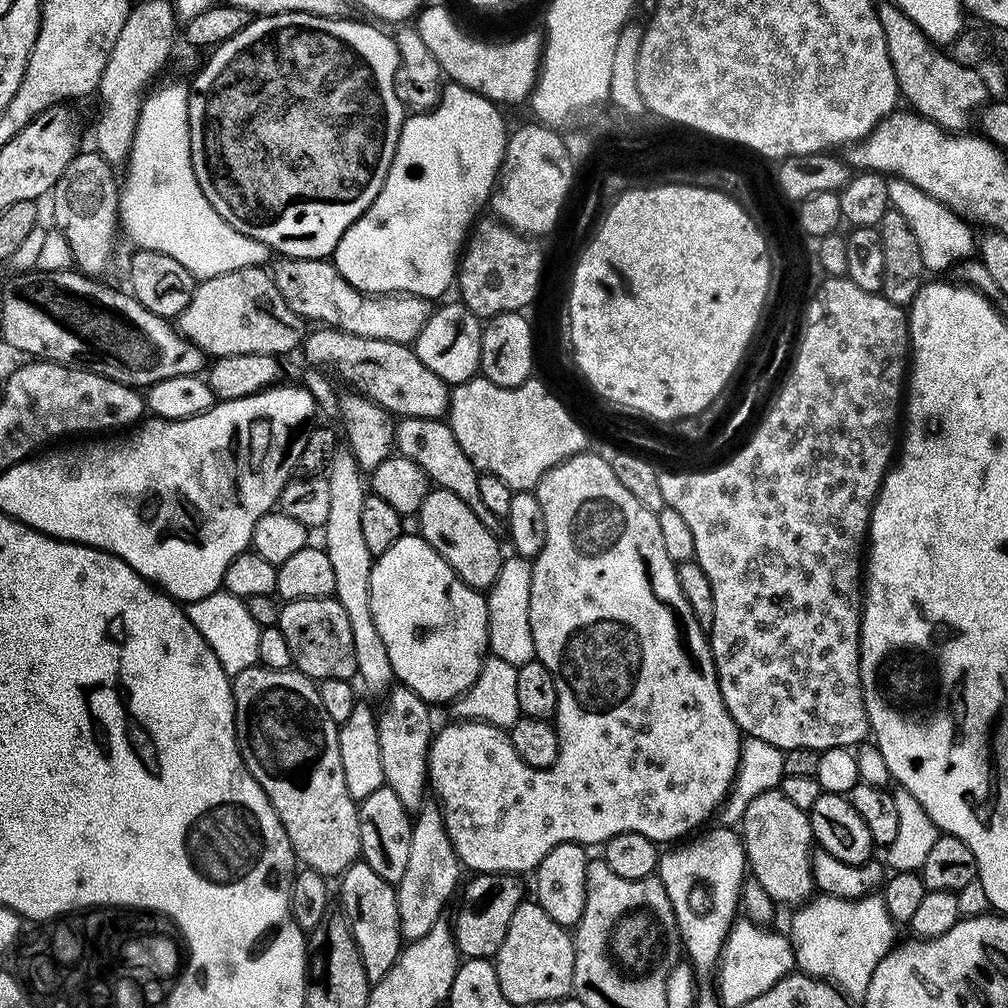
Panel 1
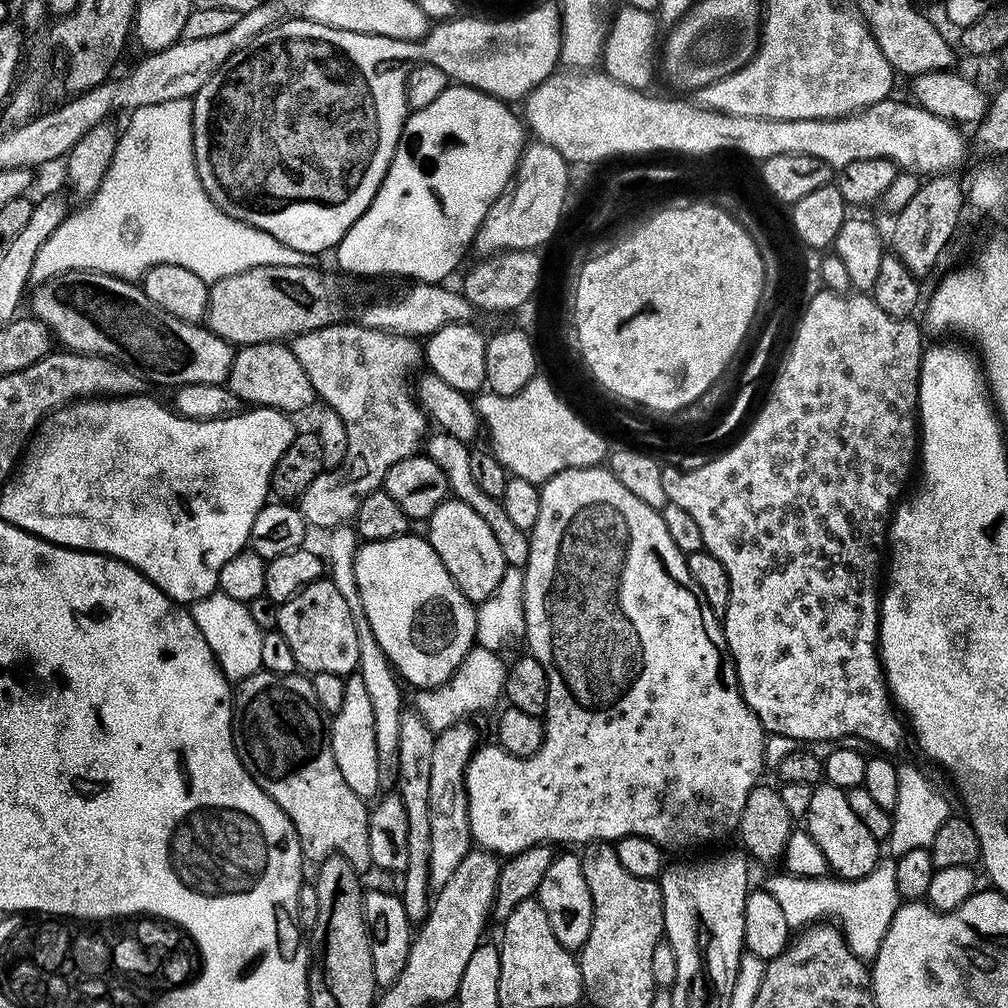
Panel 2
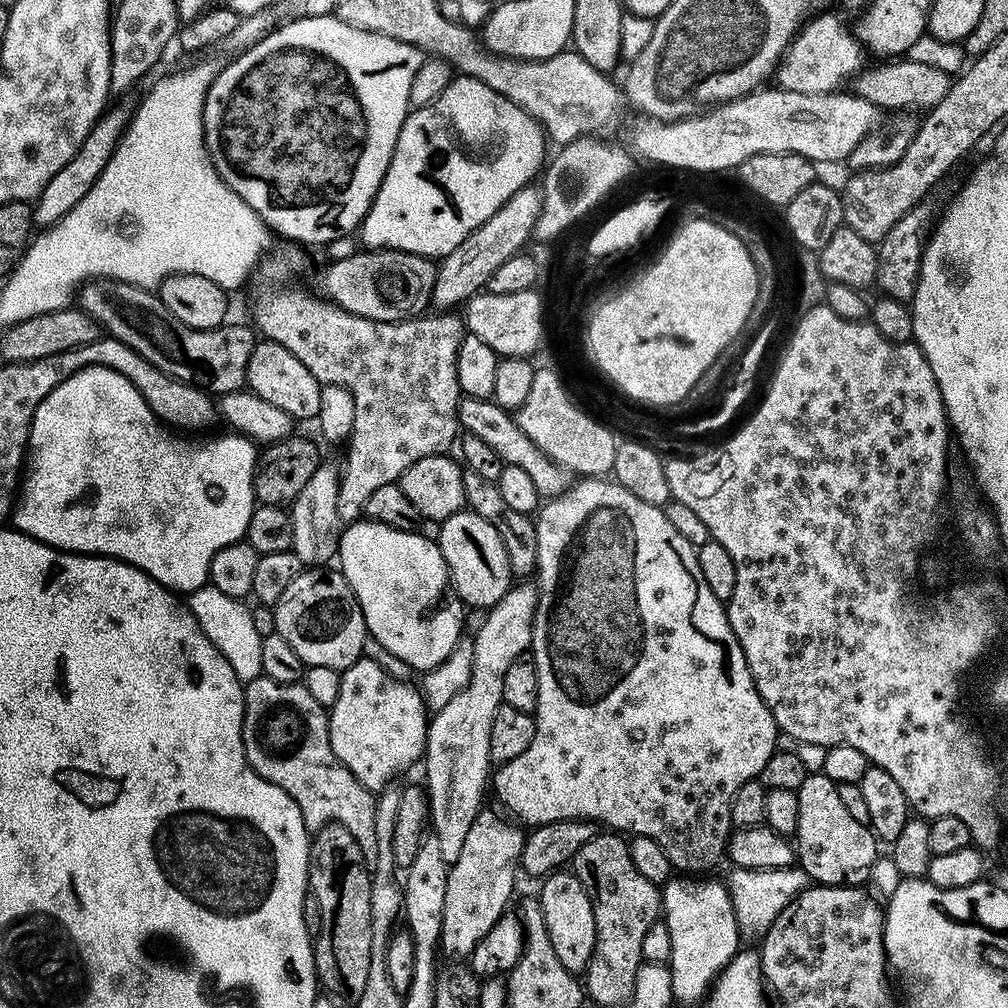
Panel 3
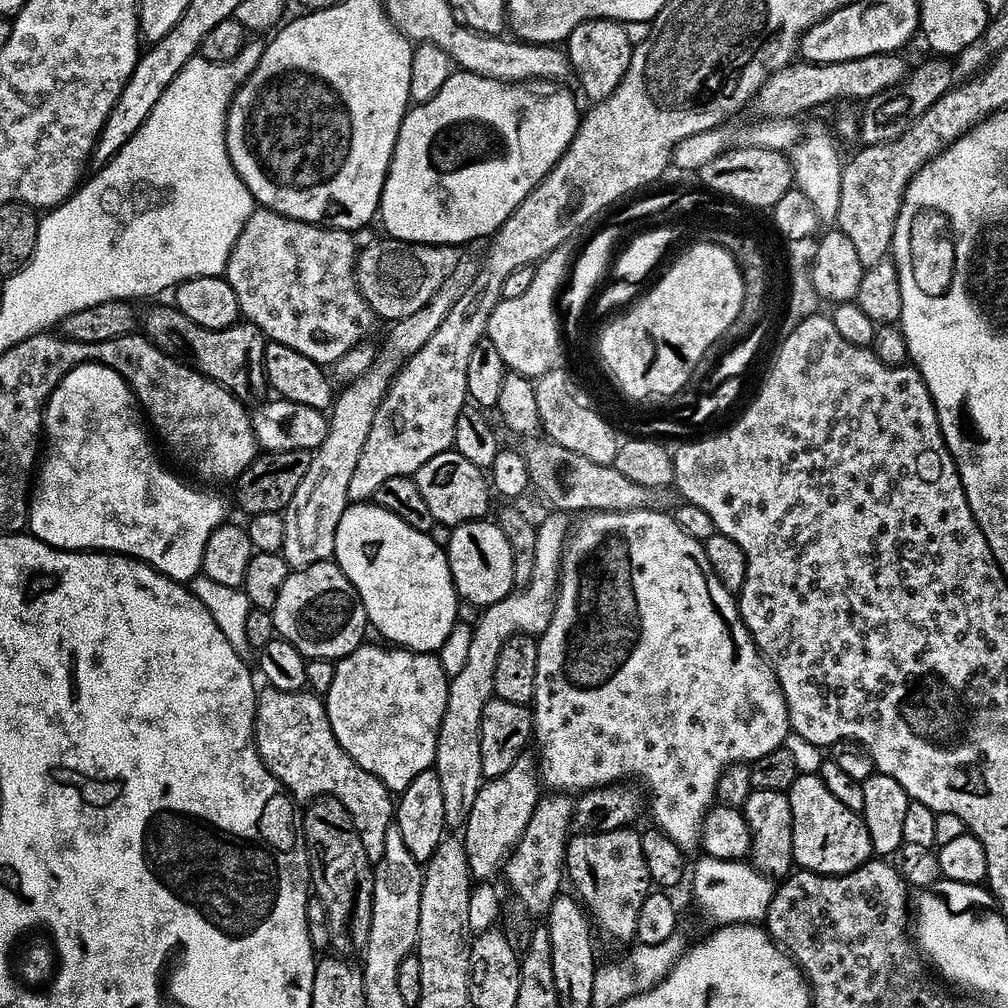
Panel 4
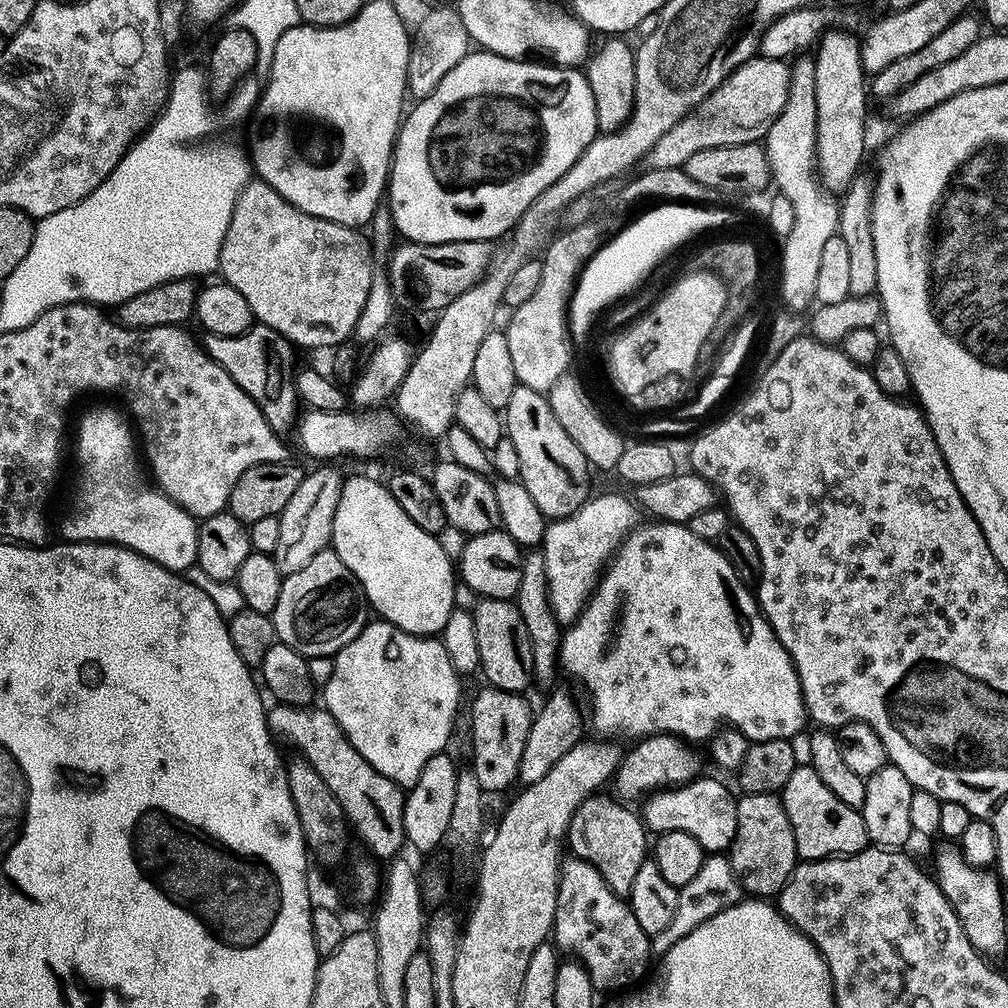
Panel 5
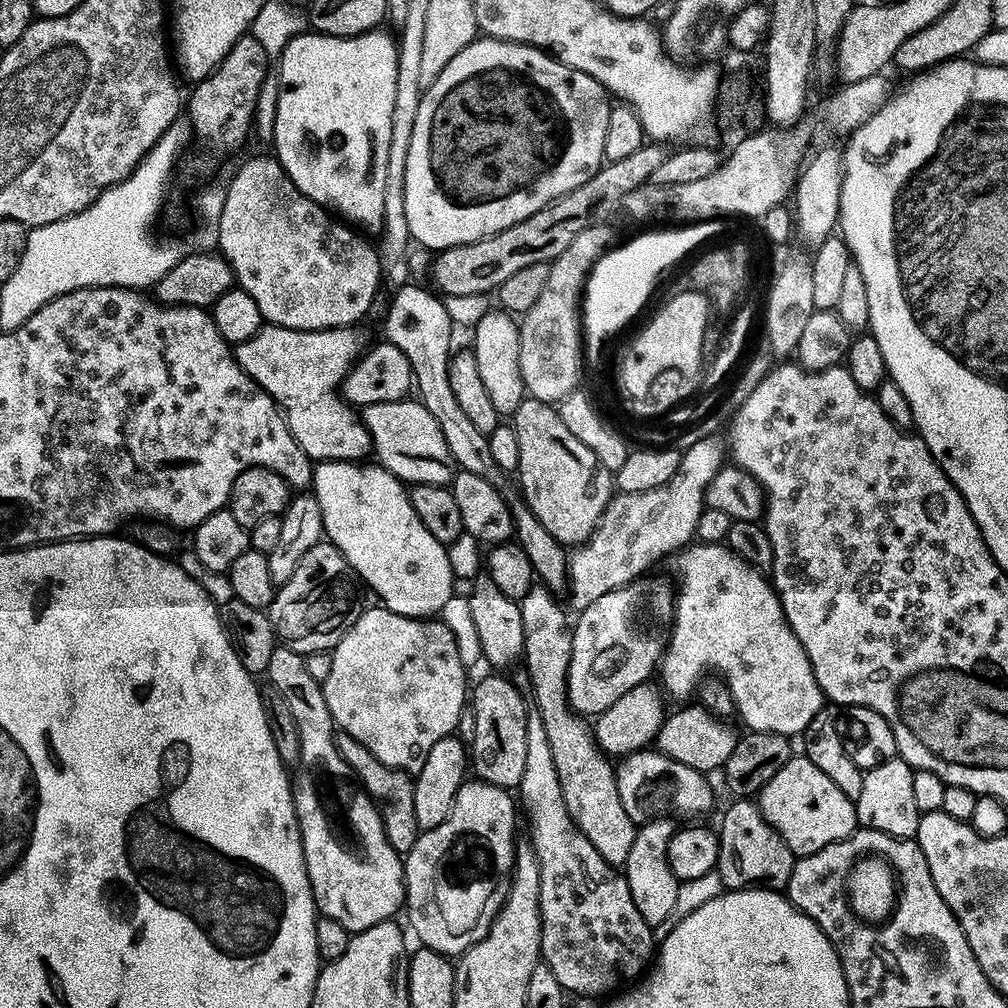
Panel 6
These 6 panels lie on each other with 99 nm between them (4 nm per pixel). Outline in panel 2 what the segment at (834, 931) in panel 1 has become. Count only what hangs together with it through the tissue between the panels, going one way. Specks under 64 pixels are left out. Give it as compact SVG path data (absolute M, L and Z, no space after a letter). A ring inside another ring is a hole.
M881 859L874 871L857 880L842 880L828 874L823 876L779 874L780 876L769 878L766 891L774 898L782 914L786 914L786 922L789 926L796 924L806 926L821 918L837 916L848 949L861 960L868 962L878 954L878 946L882 946L882 938L894 918L896 909L902 903L895 882L895 866L895 859Z

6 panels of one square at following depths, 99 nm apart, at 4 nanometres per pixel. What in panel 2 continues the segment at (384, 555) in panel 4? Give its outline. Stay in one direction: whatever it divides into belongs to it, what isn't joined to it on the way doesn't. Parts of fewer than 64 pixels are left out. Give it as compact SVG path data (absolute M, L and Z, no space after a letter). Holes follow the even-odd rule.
M405 534L395 536L389 540L369 540L361 543L355 549L355 555L352 558L352 570L356 579L357 590L359 592L358 604L364 607L364 616L368 619L368 628L371 639L376 640L377 646L383 652L389 664L398 673L399 679L405 685L413 684L413 689L433 689L444 684L451 678L459 666L462 665L463 659L476 644L475 622L477 605L473 601L467 600L462 594L462 590L458 590L458 586L450 578L450 574L446 570L446 566L442 566L442 562L438 558L436 551L429 546L427 539L423 535L412 536L413 534Z

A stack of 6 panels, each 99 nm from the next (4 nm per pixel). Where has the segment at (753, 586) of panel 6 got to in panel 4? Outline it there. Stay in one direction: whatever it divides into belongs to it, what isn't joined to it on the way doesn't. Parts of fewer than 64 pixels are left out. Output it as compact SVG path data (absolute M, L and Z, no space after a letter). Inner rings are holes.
M643 508L642 510L626 510L625 512L590 512L581 515L577 520L580 521L577 524L575 521L574 527L569 531L568 538L564 542L564 550L560 557L560 581L556 584L556 605L554 606L554 614L546 626L546 641L548 640L548 652L546 648L548 724L542 725L541 728L539 725L534 732L535 747L540 747L540 752L538 751L538 775L543 787L556 794L579 794L587 792L589 788L602 788L606 784L639 782L646 789L646 804L650 809L650 816L652 812L651 823L664 831L666 838L678 842L678 846L685 854L692 854L695 848L699 849L701 847L700 831L709 808L713 807L716 800L716 780L718 777L732 764L751 762L770 754L770 750L781 747L784 740L788 737L790 725L788 722L788 707L784 701L784 695L775 674L772 673L771 664L756 649L756 643L750 634L750 630L746 630L746 626L742 622L737 597L730 590L726 590L726 586L722 586L722 582L718 582L718 574L714 574L714 566L710 566L710 558L706 558L706 550L703 543L690 538L690 534L686 534L686 530L682 530L682 526L678 526L675 515L669 514L667 511L655 512L654 510Z

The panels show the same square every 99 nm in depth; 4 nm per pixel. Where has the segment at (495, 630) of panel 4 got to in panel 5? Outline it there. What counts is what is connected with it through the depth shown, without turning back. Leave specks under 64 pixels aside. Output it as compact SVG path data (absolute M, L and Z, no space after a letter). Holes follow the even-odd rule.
M614 492L606 496L593 495L585 500L584 505L573 516L553 519L544 529L542 551L546 558L546 582L548 583L548 601L556 619L567 626L580 615L588 597L592 595L606 565L611 561L615 551L620 547L625 536L637 527L638 508L631 499L618 496Z

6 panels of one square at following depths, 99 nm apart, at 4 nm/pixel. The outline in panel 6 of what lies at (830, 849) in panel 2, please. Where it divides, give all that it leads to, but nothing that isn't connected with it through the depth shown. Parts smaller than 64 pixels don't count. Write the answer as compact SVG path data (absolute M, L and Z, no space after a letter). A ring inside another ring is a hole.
M793 755L788 759L786 766L758 793L758 803L766 822L770 822L796 858L814 854L846 838L858 827L854 801L842 794L842 790L838 790L838 786L834 786L805 755Z

